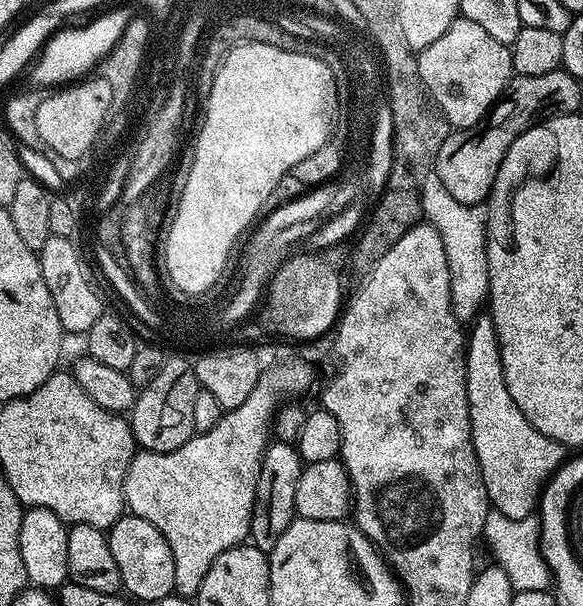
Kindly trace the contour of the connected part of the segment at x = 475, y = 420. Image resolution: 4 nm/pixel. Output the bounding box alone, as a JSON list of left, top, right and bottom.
[464,314,566,519]

